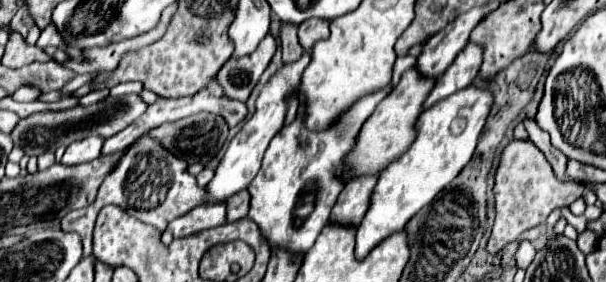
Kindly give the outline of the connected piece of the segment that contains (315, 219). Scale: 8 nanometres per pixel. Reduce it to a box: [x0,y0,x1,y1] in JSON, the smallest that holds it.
[248,84,392,252]

